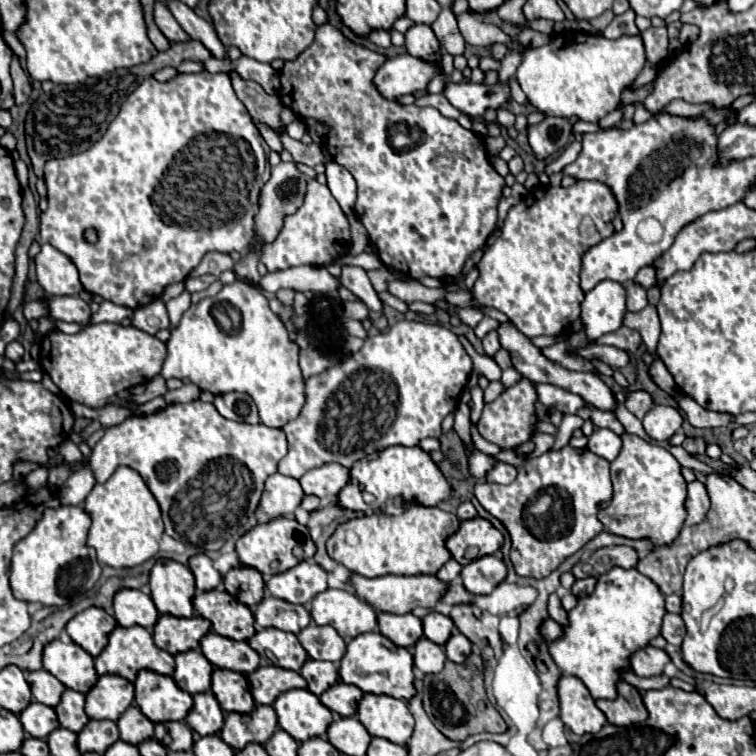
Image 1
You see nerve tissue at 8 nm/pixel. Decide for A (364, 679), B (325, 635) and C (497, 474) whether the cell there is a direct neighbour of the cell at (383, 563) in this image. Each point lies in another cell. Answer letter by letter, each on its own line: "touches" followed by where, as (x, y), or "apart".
A: apart
B: apart
C: apart

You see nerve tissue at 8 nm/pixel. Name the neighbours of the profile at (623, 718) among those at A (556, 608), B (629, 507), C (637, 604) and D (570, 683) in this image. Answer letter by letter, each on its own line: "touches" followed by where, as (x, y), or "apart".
A: apart
B: apart
C: touches (611, 699)
D: touches (601, 710)

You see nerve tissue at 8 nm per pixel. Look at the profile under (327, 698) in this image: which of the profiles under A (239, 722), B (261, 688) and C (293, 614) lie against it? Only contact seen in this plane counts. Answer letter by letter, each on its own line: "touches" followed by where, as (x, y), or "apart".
A: apart
B: apart
C: apart

